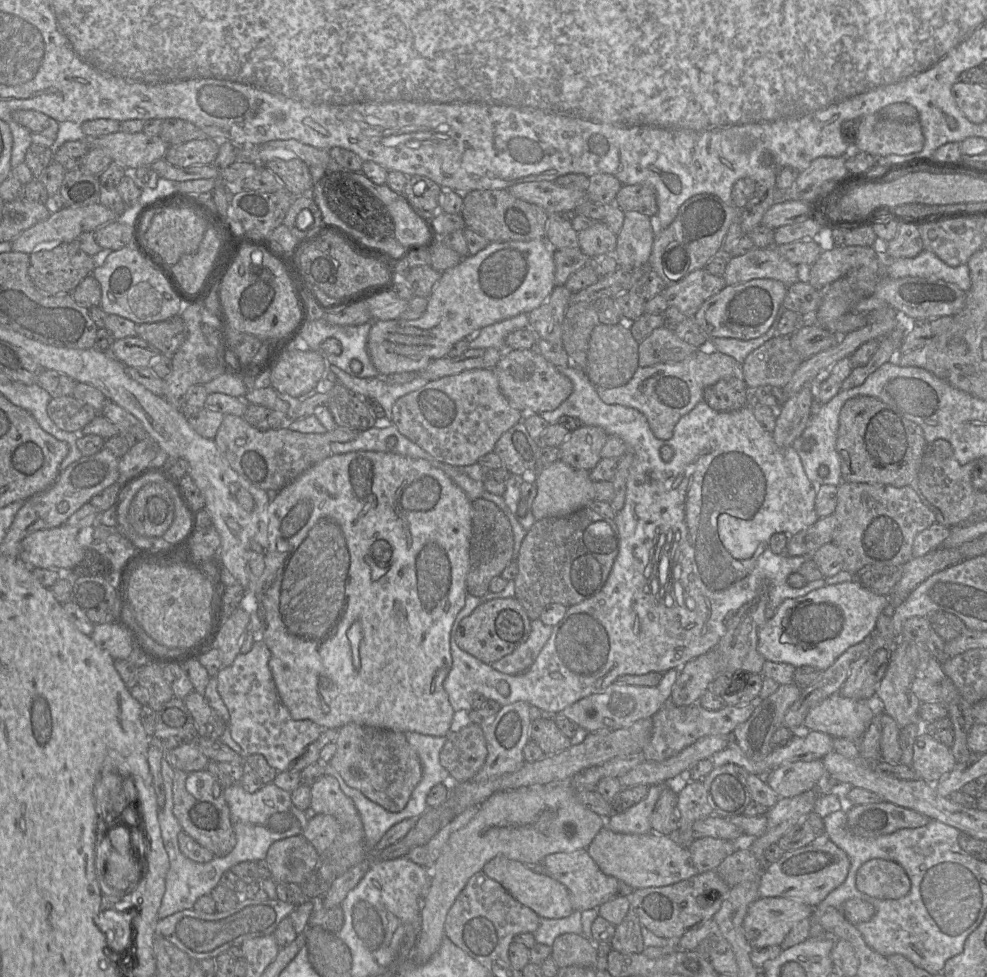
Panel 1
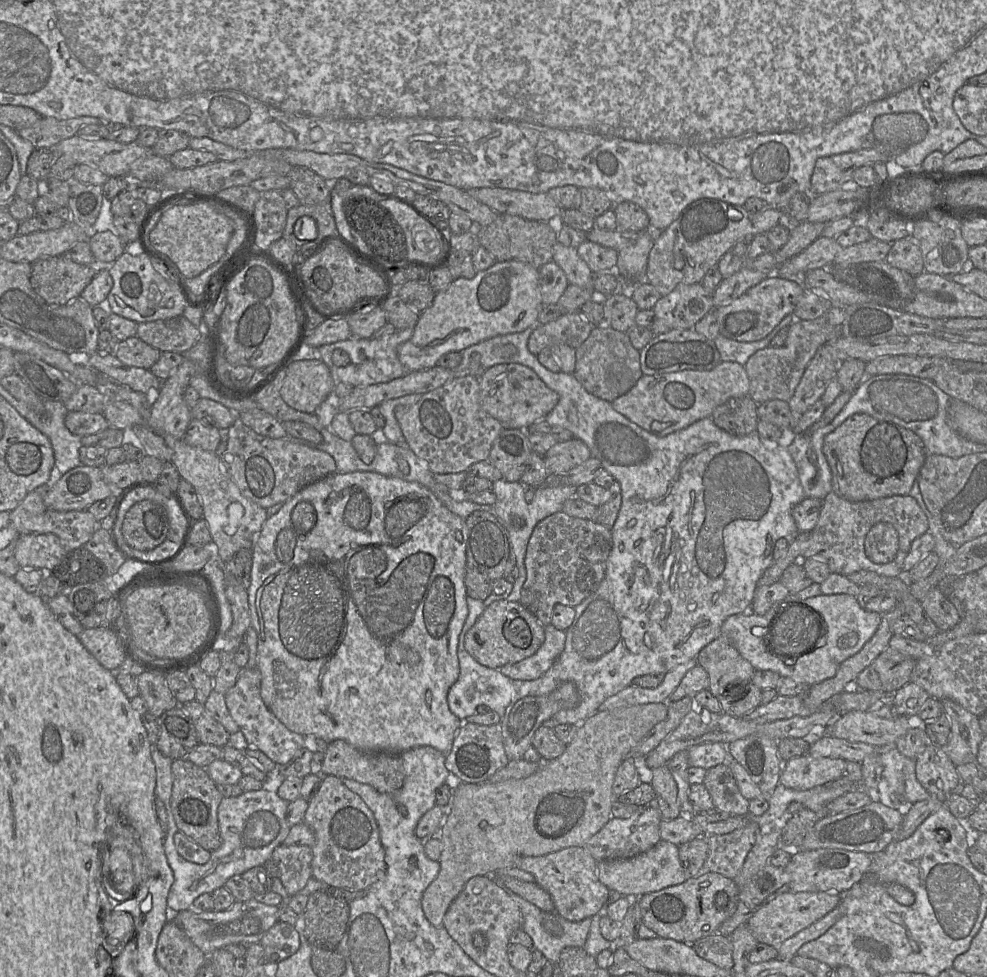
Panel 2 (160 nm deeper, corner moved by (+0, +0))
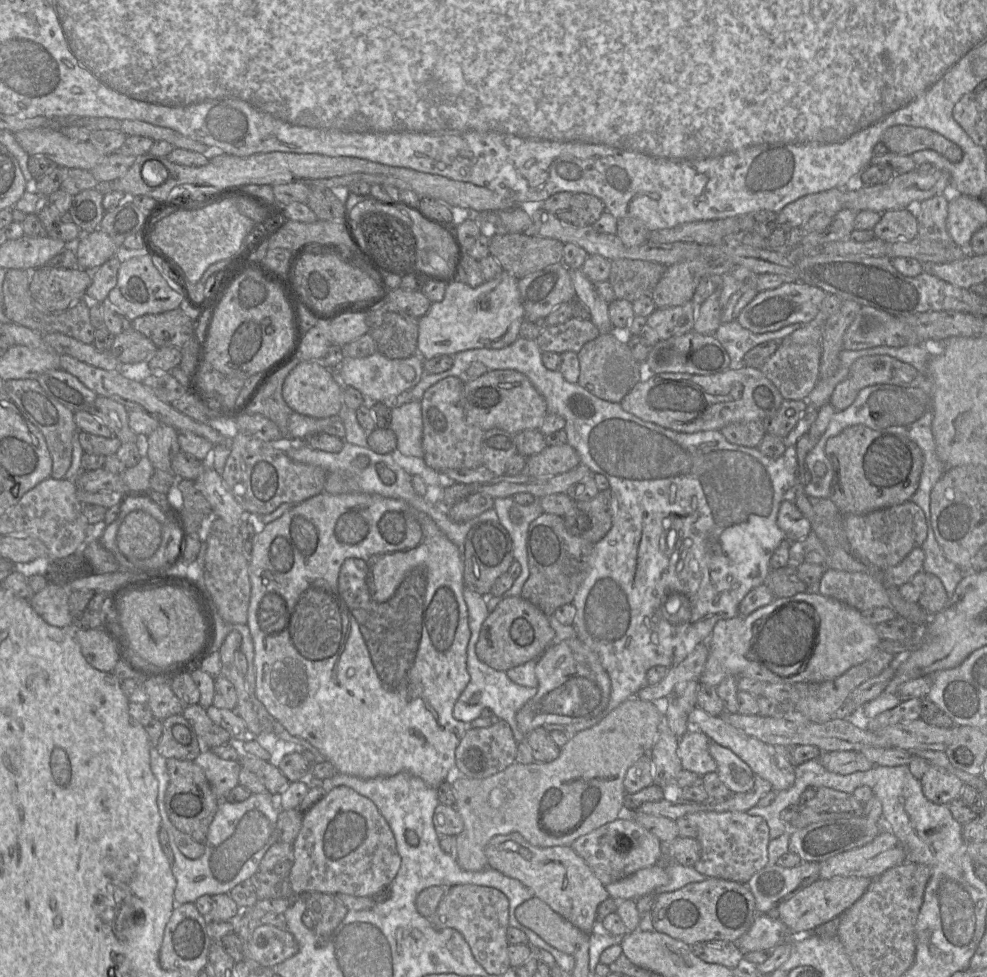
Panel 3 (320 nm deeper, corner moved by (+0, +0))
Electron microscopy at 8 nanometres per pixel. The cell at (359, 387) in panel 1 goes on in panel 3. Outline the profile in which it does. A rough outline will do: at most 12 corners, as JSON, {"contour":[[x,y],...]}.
{"contour":[[420,402],[391,408],[397,451],[423,458]]}

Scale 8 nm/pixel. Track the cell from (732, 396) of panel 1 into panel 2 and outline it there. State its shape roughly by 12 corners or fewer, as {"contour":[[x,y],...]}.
{"contour":[[749,395],[717,406],[714,424],[733,436],[756,431],[758,404]]}

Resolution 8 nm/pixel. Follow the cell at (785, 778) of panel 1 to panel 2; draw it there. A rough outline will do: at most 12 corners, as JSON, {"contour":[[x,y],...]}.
{"contour":[[805,754],[783,762],[779,783],[807,790],[837,780],[844,759]]}

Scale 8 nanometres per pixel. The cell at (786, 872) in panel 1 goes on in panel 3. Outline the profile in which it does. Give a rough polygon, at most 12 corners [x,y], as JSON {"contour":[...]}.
{"contour":[[890,831],[820,862],[820,879],[874,880],[906,862]]}

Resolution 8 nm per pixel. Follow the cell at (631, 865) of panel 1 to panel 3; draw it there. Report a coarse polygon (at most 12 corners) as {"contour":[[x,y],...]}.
{"contour":[[661,862],[605,885],[617,901],[649,895],[669,882]]}

